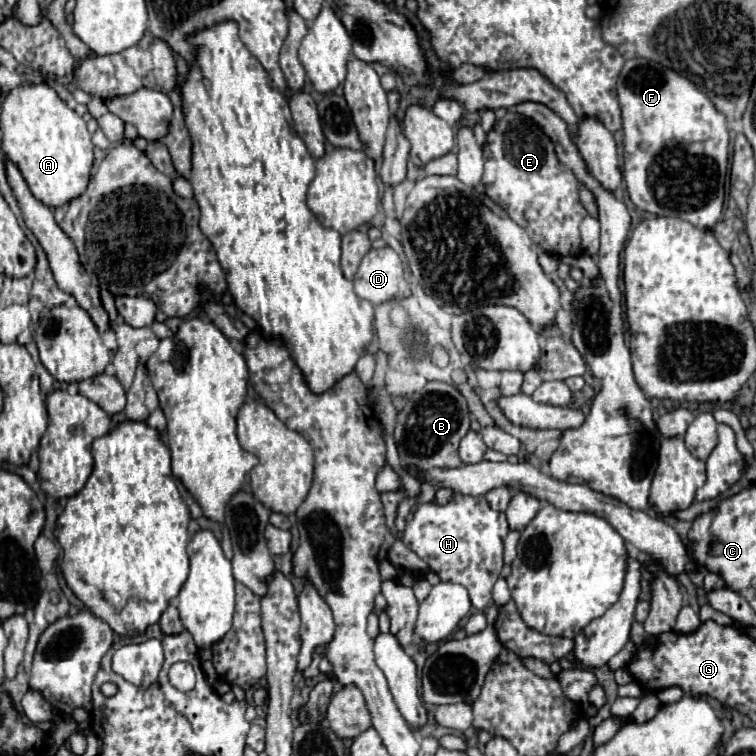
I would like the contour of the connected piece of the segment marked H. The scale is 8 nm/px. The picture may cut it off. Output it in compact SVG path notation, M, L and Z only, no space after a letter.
M454 494L444 506L420 504L406 524L402 542L416 552L432 572L444 582L460 584L468 590L474 608L482 610L492 602L492 586L504 566L502 548L508 534L508 522L502 512L490 510L484 496Z

